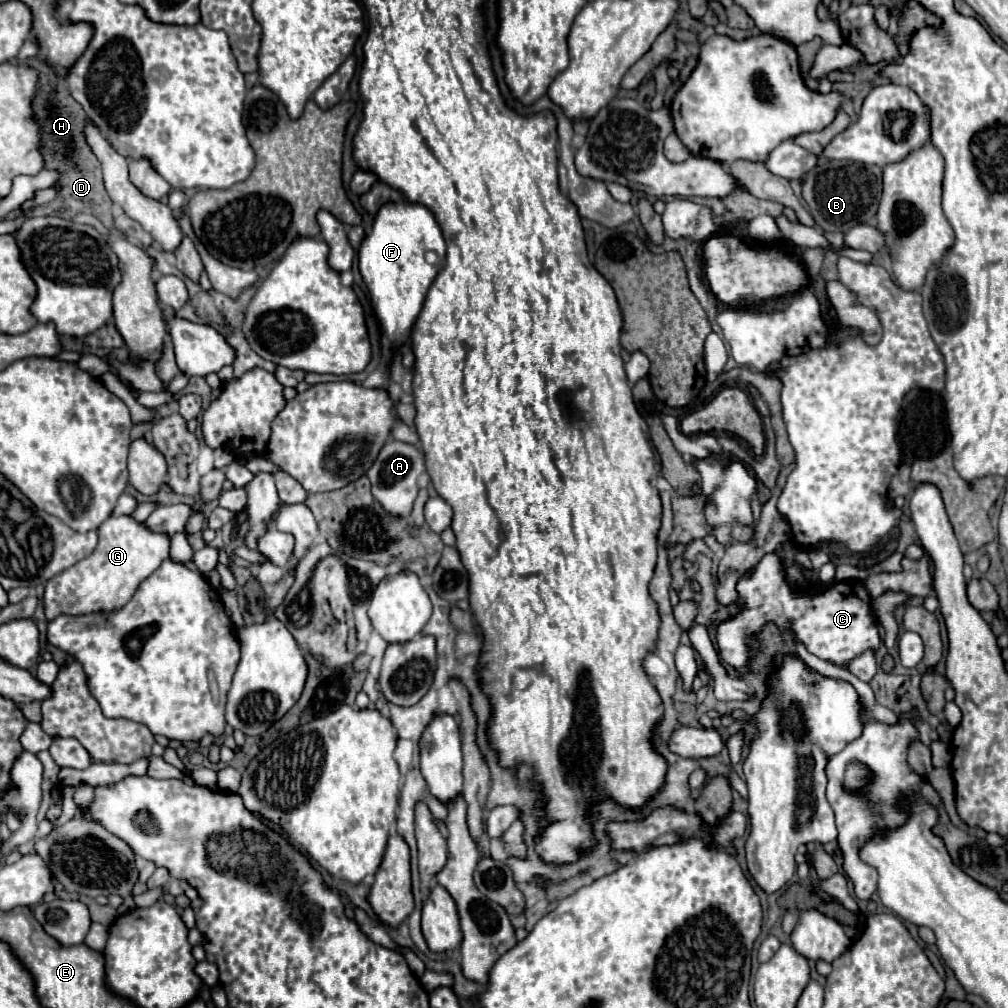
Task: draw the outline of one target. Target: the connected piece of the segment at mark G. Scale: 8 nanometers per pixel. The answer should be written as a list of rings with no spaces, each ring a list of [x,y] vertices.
[[[109,517],[99,527],[99,543],[95,551],[69,567],[67,571],[55,575],[47,581],[43,603],[47,621],[57,619],[57,615],[87,615],[97,611],[119,611],[135,595],[137,587],[169,557],[169,537],[151,533],[143,523],[131,517]]]

